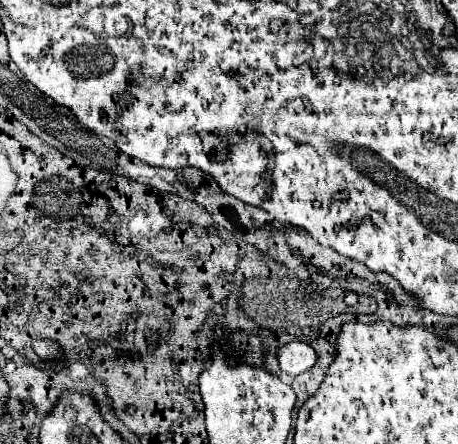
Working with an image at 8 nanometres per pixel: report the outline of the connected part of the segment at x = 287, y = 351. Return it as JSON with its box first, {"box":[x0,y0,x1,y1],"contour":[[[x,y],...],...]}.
{"box":[277,341,317,373],"contour":[[[291,341],[277,347],[277,361],[281,371],[301,373],[317,363],[317,353],[307,341]]]}

